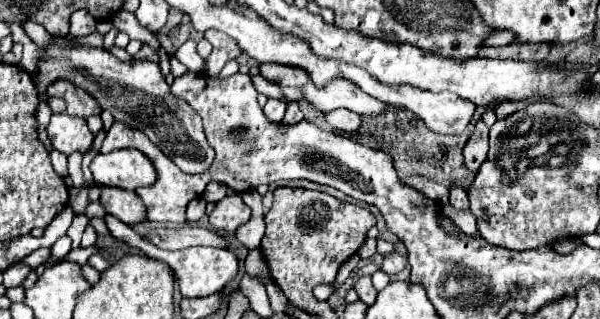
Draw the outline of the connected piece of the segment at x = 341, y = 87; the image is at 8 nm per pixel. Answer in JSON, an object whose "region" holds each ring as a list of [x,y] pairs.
{"region":[[[335,78],[335,82],[331,82],[331,86],[325,86],[323,90],[315,90],[315,86],[311,86],[309,82],[309,86],[303,86],[303,92],[307,100],[321,112],[347,108],[359,116],[379,116],[389,110],[385,102],[363,94],[363,90],[359,90],[359,86],[355,86],[353,82],[343,82],[339,78]]]}

